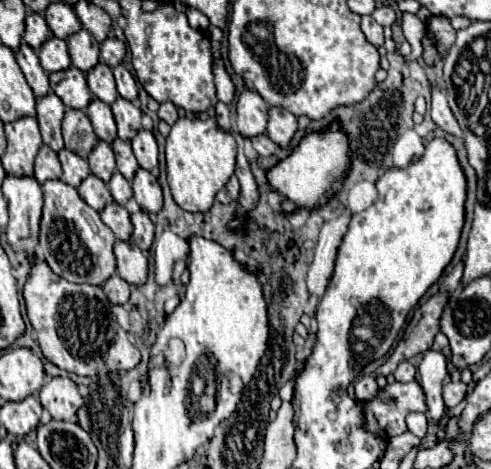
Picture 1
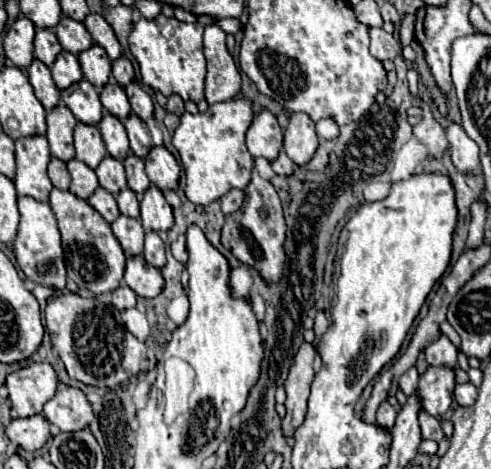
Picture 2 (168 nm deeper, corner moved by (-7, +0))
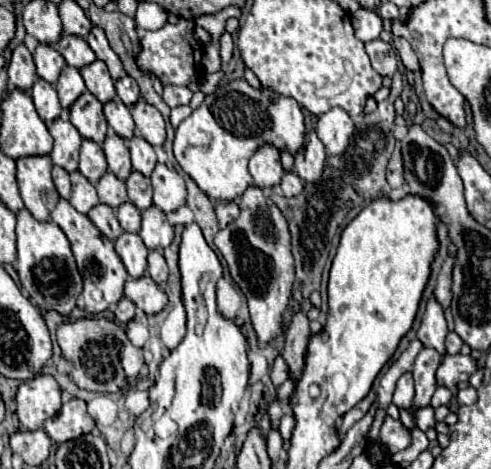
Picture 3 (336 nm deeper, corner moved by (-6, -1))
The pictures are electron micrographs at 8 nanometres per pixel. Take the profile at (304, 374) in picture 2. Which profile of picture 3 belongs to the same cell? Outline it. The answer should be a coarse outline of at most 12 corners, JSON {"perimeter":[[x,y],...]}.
{"perimeter":[[304,311],[292,315],[284,359],[296,381],[304,371],[310,321]]}

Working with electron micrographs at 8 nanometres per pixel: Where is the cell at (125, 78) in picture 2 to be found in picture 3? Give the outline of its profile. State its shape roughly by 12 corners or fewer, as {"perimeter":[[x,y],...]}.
{"perimeter":[[128,75],[116,81],[116,93],[126,107],[140,99],[138,83]]}

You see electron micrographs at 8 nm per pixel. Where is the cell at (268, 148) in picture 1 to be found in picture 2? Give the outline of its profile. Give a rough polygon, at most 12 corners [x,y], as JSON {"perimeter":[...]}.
{"perimeter":[[281,150],[279,158],[271,162],[277,174],[291,174],[293,162]]}

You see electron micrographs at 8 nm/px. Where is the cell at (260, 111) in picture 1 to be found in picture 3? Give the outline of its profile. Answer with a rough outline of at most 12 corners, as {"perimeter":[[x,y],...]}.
{"perimeter":[[260,147],[250,159],[250,175],[260,189],[282,181],[280,153]]}

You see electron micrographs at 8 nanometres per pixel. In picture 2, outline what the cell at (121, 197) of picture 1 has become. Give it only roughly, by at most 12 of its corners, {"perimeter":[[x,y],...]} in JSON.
{"perimeter":[[129,188],[117,194],[121,214],[139,218],[137,194]]}

